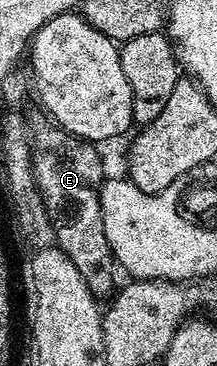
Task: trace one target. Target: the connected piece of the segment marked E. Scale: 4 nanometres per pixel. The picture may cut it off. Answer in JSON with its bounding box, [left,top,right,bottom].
[32,113,115,297]

